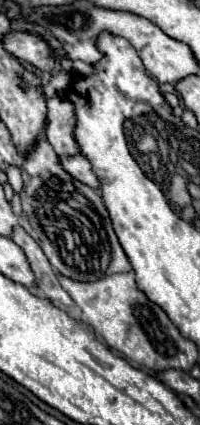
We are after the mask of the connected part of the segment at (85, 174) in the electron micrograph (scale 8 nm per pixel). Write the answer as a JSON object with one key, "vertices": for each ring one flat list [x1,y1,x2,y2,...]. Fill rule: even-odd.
{"vertices":[[81,153,75,155,75,157,71,157,71,159,61,159,61,163,63,163,63,169,65,169,69,175,73,175,73,177,79,179,81,183,85,183,85,185,89,185,89,187,93,187,93,189,99,191,101,183,99,183,99,179,97,179,91,163,89,163]]}

